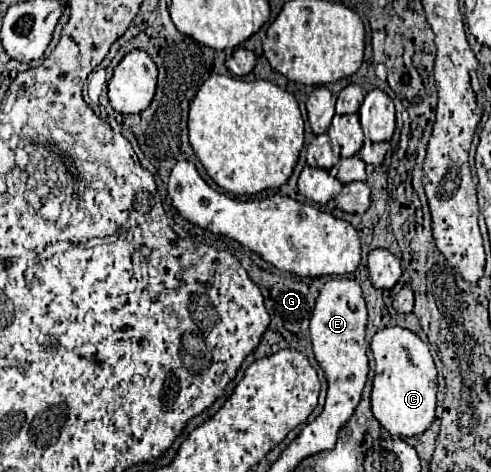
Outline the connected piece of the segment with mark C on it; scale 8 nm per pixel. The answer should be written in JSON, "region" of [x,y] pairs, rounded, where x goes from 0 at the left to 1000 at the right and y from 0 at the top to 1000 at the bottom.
{"region":[[[794,691],[770,699],[754,725],[766,763],[758,805],[758,877],[798,924],[851,924],[868,915],[884,890],[888,869],[888,775],[876,754],[872,729],[859,725],[839,699]]]}

